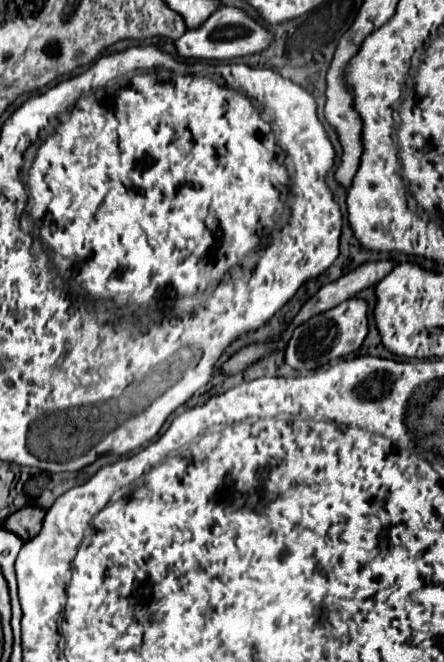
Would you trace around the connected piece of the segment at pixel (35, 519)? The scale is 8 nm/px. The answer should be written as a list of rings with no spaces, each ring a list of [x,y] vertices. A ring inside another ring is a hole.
[[[23,508],[23,510],[17,510],[15,514],[11,514],[9,518],[5,518],[1,528],[7,530],[7,532],[13,532],[23,542],[27,542],[27,540],[31,540],[33,536],[37,536],[41,532],[43,518],[45,518],[45,510],[41,510],[41,508]]]

